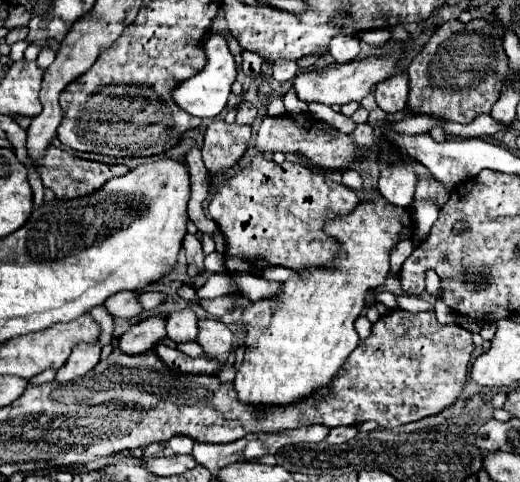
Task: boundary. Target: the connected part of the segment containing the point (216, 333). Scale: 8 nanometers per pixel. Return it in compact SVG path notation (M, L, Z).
M200 319L200 335L198 343L206 351L206 355L228 355L234 351L234 333L218 319Z

